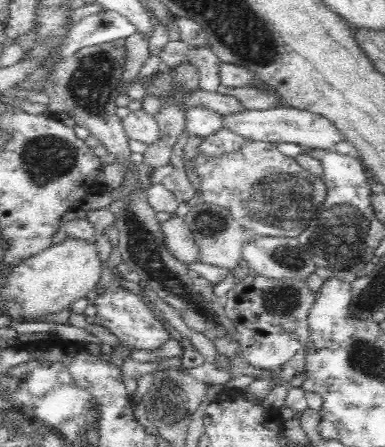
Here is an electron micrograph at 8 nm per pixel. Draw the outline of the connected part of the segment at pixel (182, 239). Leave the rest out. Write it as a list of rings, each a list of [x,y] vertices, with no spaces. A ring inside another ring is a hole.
[[[173,216],[160,224],[164,246],[169,254],[172,254],[183,264],[199,261],[199,249],[195,244],[193,233],[184,222],[184,218]]]

